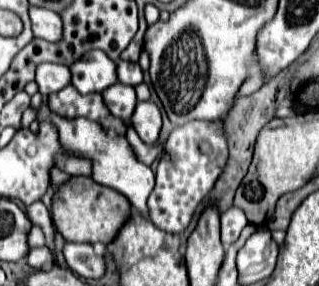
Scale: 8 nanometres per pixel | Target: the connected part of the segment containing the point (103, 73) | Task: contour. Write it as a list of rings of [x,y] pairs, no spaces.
[[[88,51],[78,63],[70,65],[72,85],[82,93],[102,93],[106,87],[118,83],[116,63],[104,51]]]

